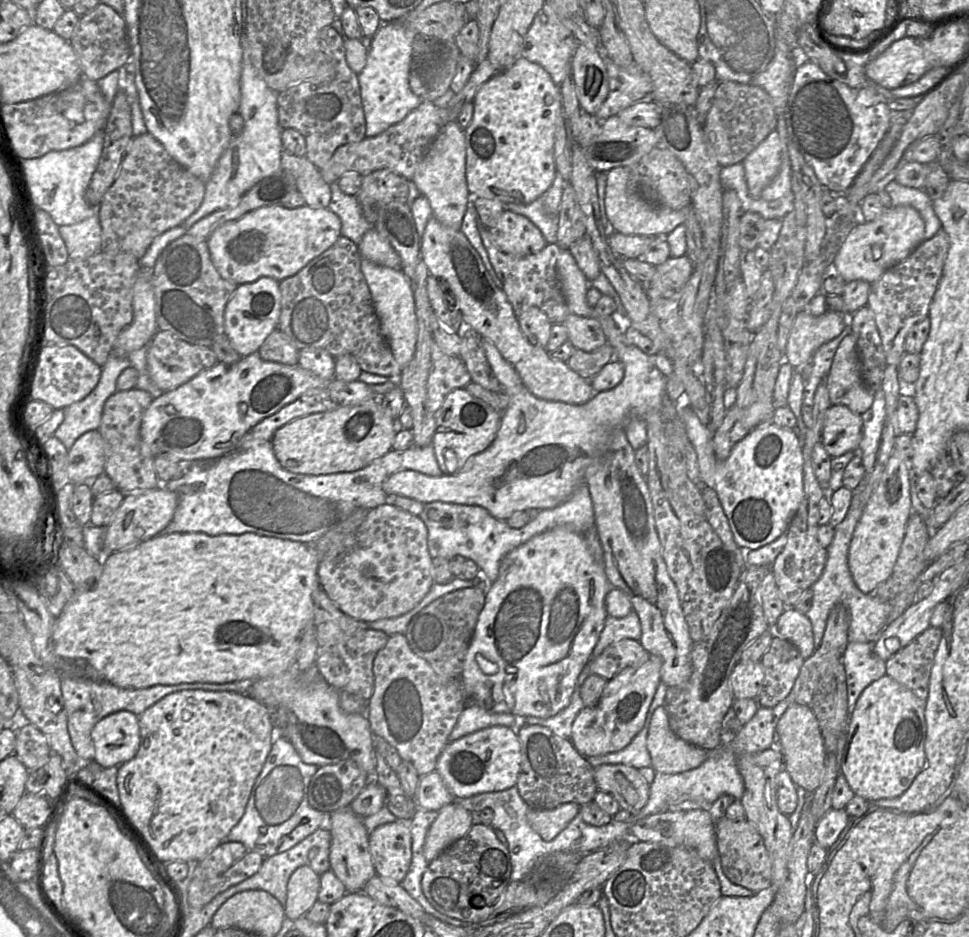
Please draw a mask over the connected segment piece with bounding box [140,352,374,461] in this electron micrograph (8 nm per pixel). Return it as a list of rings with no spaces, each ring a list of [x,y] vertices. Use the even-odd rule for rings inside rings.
[[[258,352],[252,353],[248,356],[241,356],[241,358],[232,364],[225,364],[217,362],[214,366],[205,369],[190,379],[188,382],[179,386],[178,388],[163,392],[157,398],[154,398],[148,408],[145,410],[142,416],[141,427],[140,427],[140,438],[142,442],[142,454],[144,456],[151,456],[155,458],[158,455],[161,456],[176,456],[179,461],[199,461],[203,459],[218,459],[222,456],[228,455],[240,449],[240,442],[243,436],[257,423],[266,417],[269,417],[279,411],[281,408],[287,404],[296,400],[299,396],[310,389],[326,389],[329,390],[331,396],[338,401],[339,406],[355,406],[360,405],[368,400],[372,400],[374,395],[369,385],[359,381],[358,379],[352,382],[344,382],[332,378],[330,380],[322,379],[315,375],[313,372],[303,369],[298,364],[297,365],[284,365],[275,362],[268,362],[263,360]]]

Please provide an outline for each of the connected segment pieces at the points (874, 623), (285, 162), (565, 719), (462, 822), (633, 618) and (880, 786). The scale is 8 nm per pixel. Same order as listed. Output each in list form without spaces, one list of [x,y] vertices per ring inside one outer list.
[[[854,492],[850,507],[844,520],[838,524],[831,544],[827,547],[827,560],[820,578],[812,585],[813,601],[805,614],[812,625],[815,650],[820,647],[825,633],[827,620],[831,611],[837,605],[843,605],[849,612],[849,642],[875,642],[882,630],[890,623],[890,601],[878,600],[873,592],[865,594],[856,586],[848,566],[848,551],[855,527],[864,509],[864,500]]]
[[[283,149],[281,169],[295,177],[297,191],[303,196],[306,205],[328,208],[331,200],[330,184],[323,179],[320,169],[305,156],[295,156]]]
[[[589,662],[580,673],[575,690],[569,704],[559,713],[548,718],[535,716],[515,716],[515,726],[512,728],[518,735],[518,730],[523,725],[539,725],[550,729],[557,736],[568,739],[571,736],[572,725],[578,713],[585,707],[580,696],[580,688],[584,680],[591,675]]]
[[[457,803],[445,805],[438,811],[424,843],[424,856],[428,862],[462,838],[473,825],[473,814]]]
[[[634,610],[626,617],[620,619],[608,615],[605,621],[605,627],[593,650],[591,659],[598,657],[605,648],[615,641],[627,638],[640,642],[641,636],[639,616]]]
[[[888,675],[868,685],[848,719],[840,773],[855,795],[868,802],[894,799],[906,792],[926,765],[926,701]]]

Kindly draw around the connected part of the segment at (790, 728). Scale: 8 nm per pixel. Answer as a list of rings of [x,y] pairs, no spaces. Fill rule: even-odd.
[[[791,704],[776,725],[777,741],[784,757],[784,769],[797,786],[813,793],[820,785],[826,766],[826,751],[818,720],[810,706]]]

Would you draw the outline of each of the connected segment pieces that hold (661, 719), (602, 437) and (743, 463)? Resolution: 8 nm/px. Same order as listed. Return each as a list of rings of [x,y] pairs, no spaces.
[[[663,705],[652,715],[647,734],[647,749],[651,756],[651,767],[664,774],[695,769],[705,762],[709,753],[674,734]]]
[[[561,250],[556,271],[559,284],[572,314],[595,318],[601,323],[607,342],[614,349],[615,357],[624,365],[624,376],[621,382],[610,390],[595,395],[584,404],[568,404],[538,398],[533,395],[523,383],[519,373],[512,364],[507,362],[495,345],[482,338],[481,344],[493,374],[506,390],[509,404],[502,414],[497,435],[492,444],[472,459],[472,466],[453,475],[439,477],[427,476],[411,470],[400,470],[390,475],[383,483],[387,495],[396,494],[417,500],[423,504],[429,502],[446,502],[461,505],[476,505],[487,510],[491,516],[500,521],[507,521],[516,512],[529,509],[551,509],[567,501],[576,489],[586,483],[587,469],[607,451],[613,434],[624,425],[629,417],[645,417],[650,411],[660,411],[666,395],[667,378],[654,366],[654,359],[644,354],[638,347],[629,344],[624,332],[612,316],[597,317],[592,306],[587,302],[586,294],[590,281],[585,277],[569,250]]]
[[[687,396],[679,398],[675,404],[678,419],[697,453],[702,481],[716,491],[738,547],[755,550],[786,533],[804,493],[803,454],[798,431],[778,427],[772,420],[760,424],[733,447],[726,460],[719,461],[713,448],[714,433],[690,407]]]

